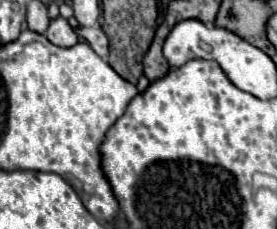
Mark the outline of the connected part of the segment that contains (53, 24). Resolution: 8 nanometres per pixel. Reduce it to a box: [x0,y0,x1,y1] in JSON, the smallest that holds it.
[44,17,78,47]

